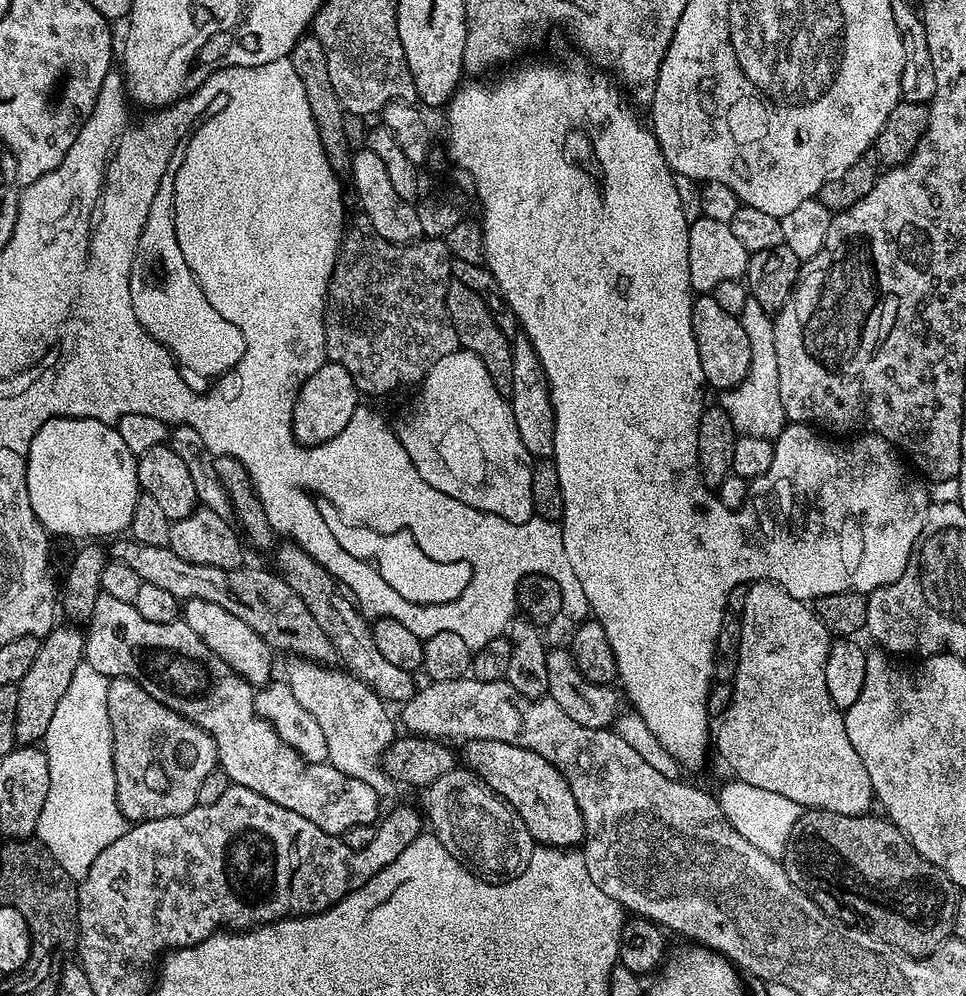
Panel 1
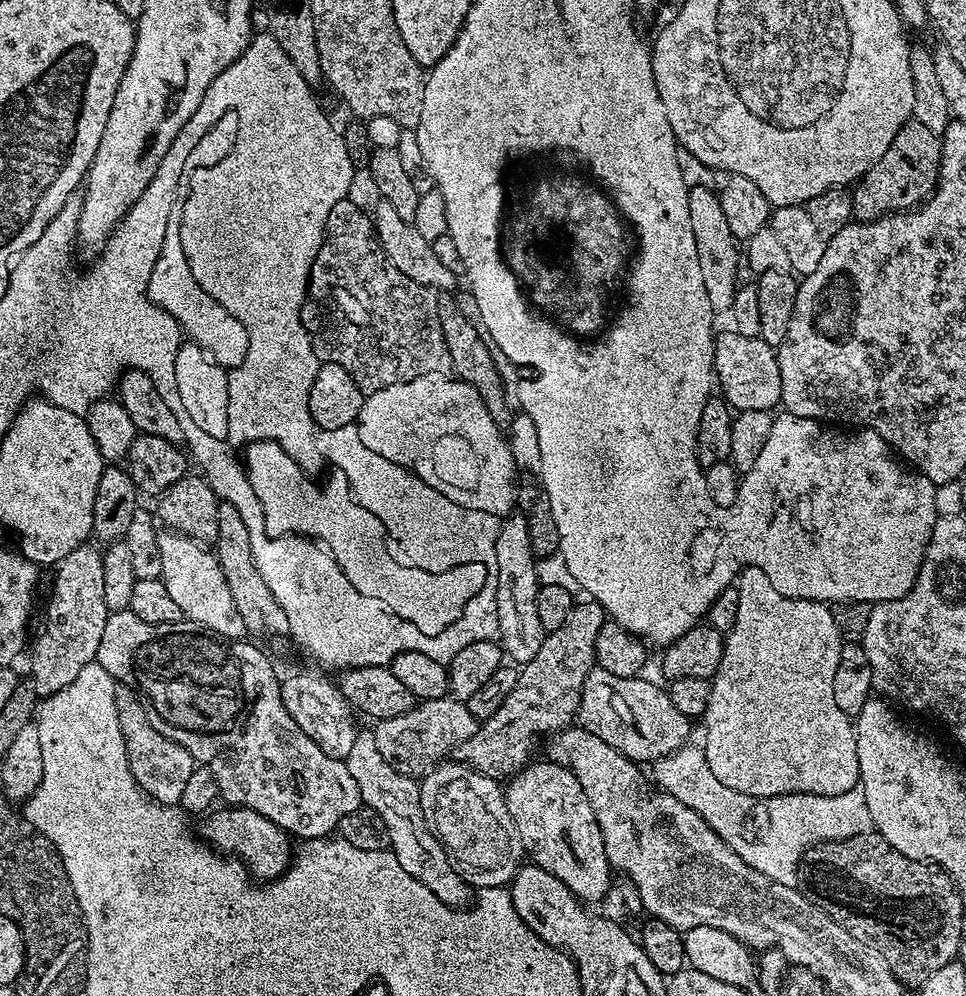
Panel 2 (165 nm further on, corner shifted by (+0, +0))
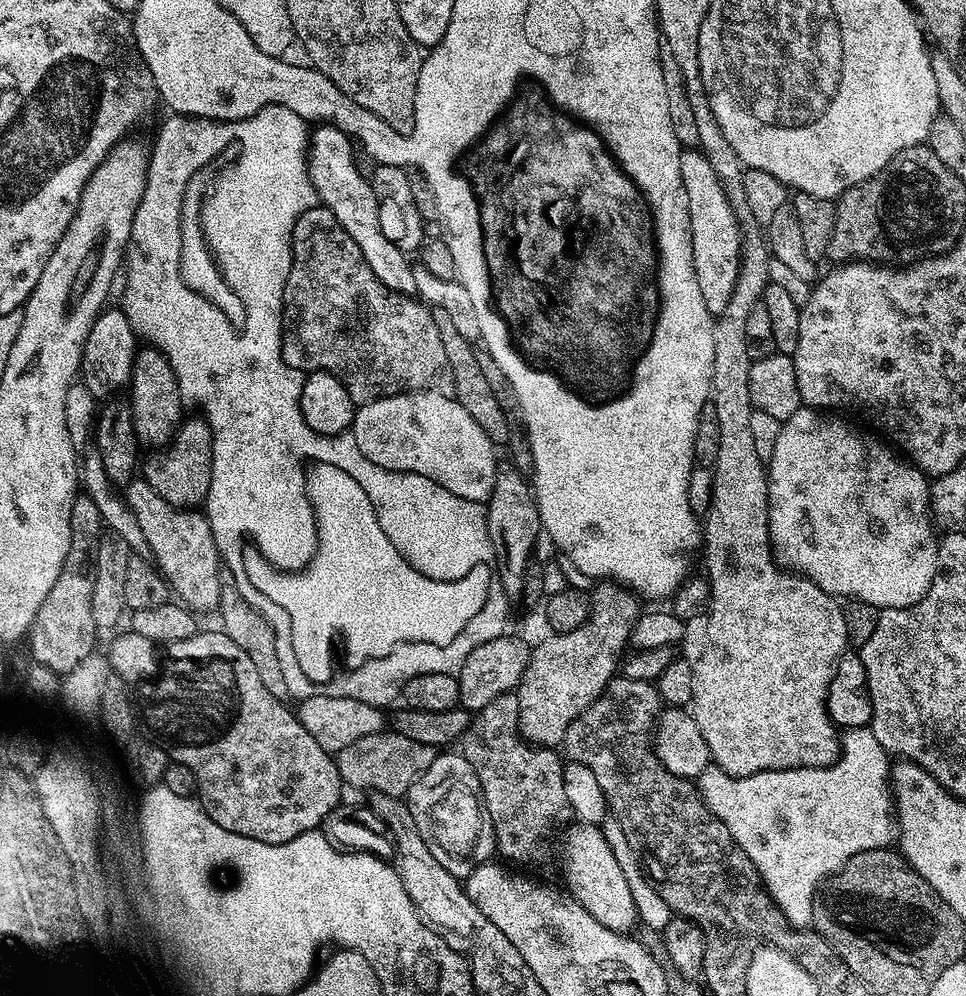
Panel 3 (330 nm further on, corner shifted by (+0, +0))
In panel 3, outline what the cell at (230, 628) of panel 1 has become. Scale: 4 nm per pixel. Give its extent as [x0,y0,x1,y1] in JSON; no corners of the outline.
[126,478,225,614]

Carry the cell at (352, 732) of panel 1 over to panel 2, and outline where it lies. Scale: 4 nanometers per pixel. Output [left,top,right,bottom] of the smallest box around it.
[347,731,473,907]

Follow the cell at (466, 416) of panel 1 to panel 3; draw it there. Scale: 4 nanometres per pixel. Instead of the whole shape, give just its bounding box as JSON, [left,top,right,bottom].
[350,392,498,502]

